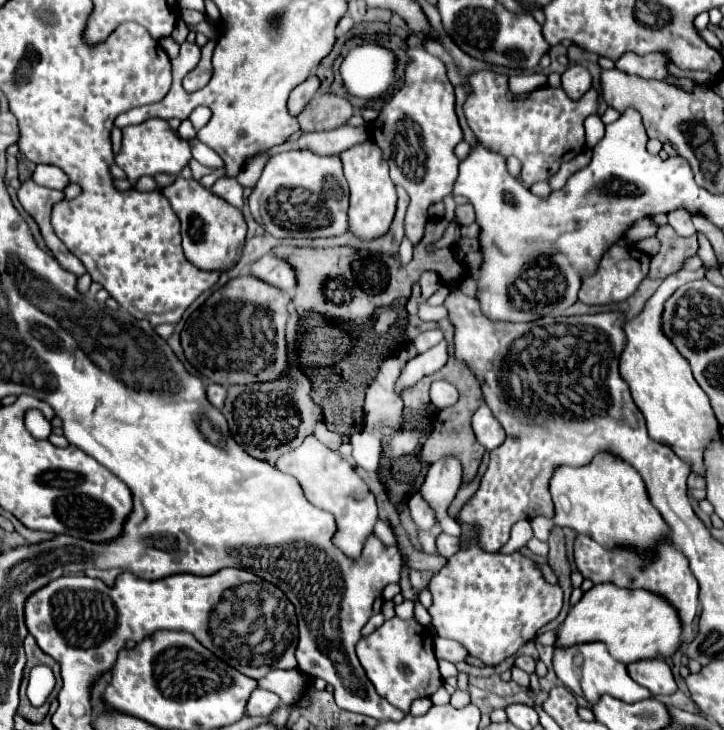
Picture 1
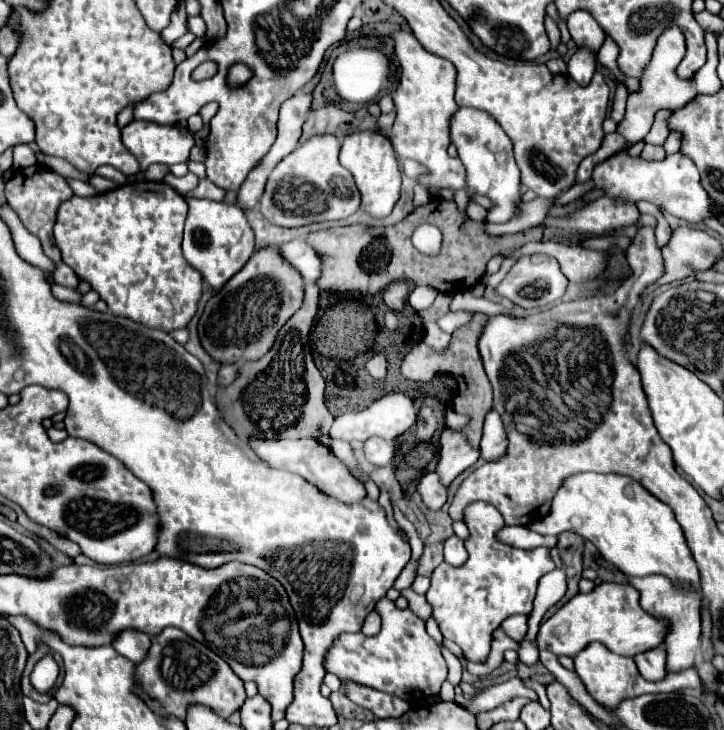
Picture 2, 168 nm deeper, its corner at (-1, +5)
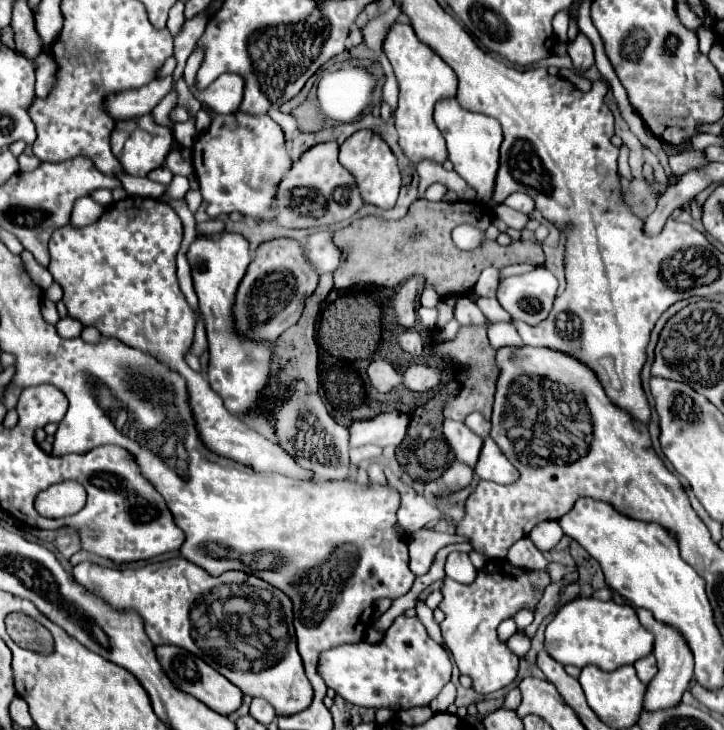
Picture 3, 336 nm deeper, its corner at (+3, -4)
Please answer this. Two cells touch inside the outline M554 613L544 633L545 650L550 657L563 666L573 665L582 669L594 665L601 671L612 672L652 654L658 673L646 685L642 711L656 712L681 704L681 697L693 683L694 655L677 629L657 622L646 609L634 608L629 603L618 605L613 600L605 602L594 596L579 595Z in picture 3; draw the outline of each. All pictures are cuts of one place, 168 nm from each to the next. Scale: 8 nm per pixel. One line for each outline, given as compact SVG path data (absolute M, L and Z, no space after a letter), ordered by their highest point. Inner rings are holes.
M579 595L554 613L553 620L545 629L544 645L549 656L563 666L573 665L582 669L594 665L601 671L612 672L652 654L654 636L642 627L636 608L629 603L618 605L613 600L605 602L594 596Z
M636 608L636 613L642 627L654 636L652 655L655 656L658 669L658 673L646 685L642 711L656 712L678 707L681 704L681 697L693 683L694 655L677 629L657 622L657 619L654 619L650 611L646 609Z

